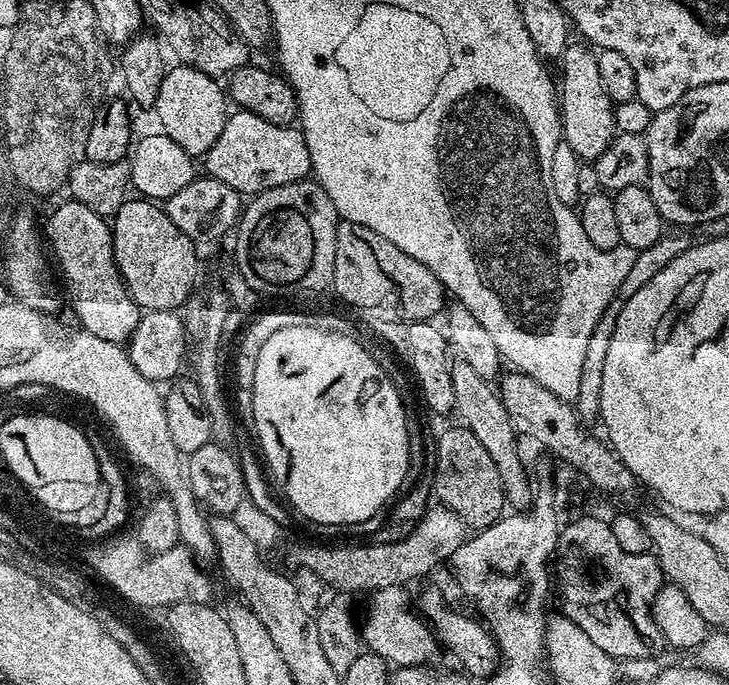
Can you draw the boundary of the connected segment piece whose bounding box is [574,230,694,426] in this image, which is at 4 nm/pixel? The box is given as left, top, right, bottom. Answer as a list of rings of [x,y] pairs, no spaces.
[[[669,231],[660,236],[658,242],[654,242],[654,246],[646,246],[646,250],[637,252],[634,266],[630,266],[629,272],[626,273],[626,282],[622,282],[622,286],[617,288],[616,296],[610,302],[610,306],[606,306],[606,310],[598,318],[598,326],[594,326],[594,334],[590,334],[590,343],[586,346],[586,359],[582,362],[582,386],[578,386],[578,398],[574,401],[576,412],[585,425],[592,426],[592,423],[597,423],[600,414],[602,370],[606,367],[606,354],[610,350],[610,338],[614,338],[614,326],[618,322],[618,314],[622,314],[622,306],[626,301],[634,298],[634,294],[638,294],[638,290],[642,290],[642,286],[646,286],[646,282],[650,282],[650,278],[654,278],[658,270],[664,269],[667,264],[674,262],[674,258],[678,258],[678,254],[692,247],[693,237],[683,236],[680,232],[683,231]]]

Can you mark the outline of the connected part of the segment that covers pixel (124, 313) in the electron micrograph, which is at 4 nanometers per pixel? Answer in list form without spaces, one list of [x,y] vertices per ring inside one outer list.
[[[66,200],[49,214],[48,225],[43,225],[42,232],[55,263],[56,260],[60,263],[72,308],[80,319],[79,327],[98,338],[106,338],[106,342],[123,345],[134,334],[142,309],[136,305],[120,276],[109,221],[80,201]]]

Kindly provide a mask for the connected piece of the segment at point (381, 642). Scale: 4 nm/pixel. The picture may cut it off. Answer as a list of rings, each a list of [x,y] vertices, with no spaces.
[[[386,586],[371,593],[368,613],[362,616],[362,644],[367,651],[380,656],[396,668],[415,668],[433,663],[438,641],[428,621],[414,607],[414,600],[408,597],[409,589],[404,586]]]

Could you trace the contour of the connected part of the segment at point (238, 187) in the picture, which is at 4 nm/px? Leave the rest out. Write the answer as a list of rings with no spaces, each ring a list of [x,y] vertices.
[[[236,110],[229,115],[226,126],[222,126],[218,142],[214,142],[214,146],[210,146],[208,153],[202,157],[202,168],[207,175],[218,178],[218,182],[226,182],[226,186],[230,186],[238,193],[255,194],[270,190],[274,186],[292,184],[295,180],[309,179],[312,163],[310,150],[299,127],[266,122],[266,118],[258,118],[258,114]]]

